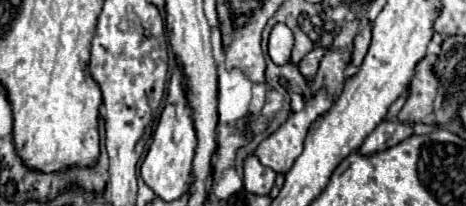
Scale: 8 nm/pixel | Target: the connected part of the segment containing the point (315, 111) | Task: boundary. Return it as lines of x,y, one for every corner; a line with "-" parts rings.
318,90
316,94
306,96
304,102
304,110
300,114
292,114
276,132
266,136
254,152
260,162
274,172
288,172
292,168
294,160
302,152
308,126
332,106
326,90

